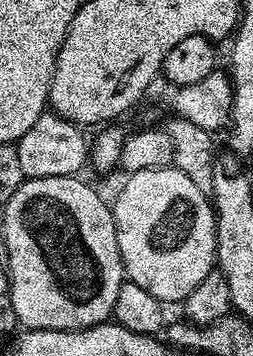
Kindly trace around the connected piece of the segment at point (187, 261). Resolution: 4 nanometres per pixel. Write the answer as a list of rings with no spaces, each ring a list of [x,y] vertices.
[[[177,167],[158,168],[157,170],[141,170],[140,172],[130,173],[126,177],[127,181],[123,184],[123,189],[119,192],[119,197],[113,200],[113,211],[115,214],[115,229],[117,230],[117,246],[121,250],[121,262],[126,279],[132,284],[149,290],[153,298],[164,302],[170,300],[186,301],[187,295],[201,283],[201,278],[209,275],[217,264],[217,249],[215,247],[215,210],[208,193],[197,190],[197,186],[190,180],[189,174],[181,174]]]

